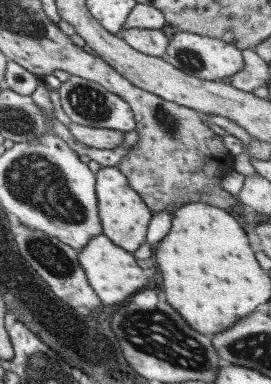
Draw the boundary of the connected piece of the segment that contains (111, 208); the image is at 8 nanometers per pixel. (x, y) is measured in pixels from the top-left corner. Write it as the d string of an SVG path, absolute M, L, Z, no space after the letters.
M100 167L94 173L94 191L97 200L97 211L99 211L99 223L102 234L123 250L131 254L146 240L147 223L151 219L151 210L143 203L142 198L127 182L125 175L115 167Z

